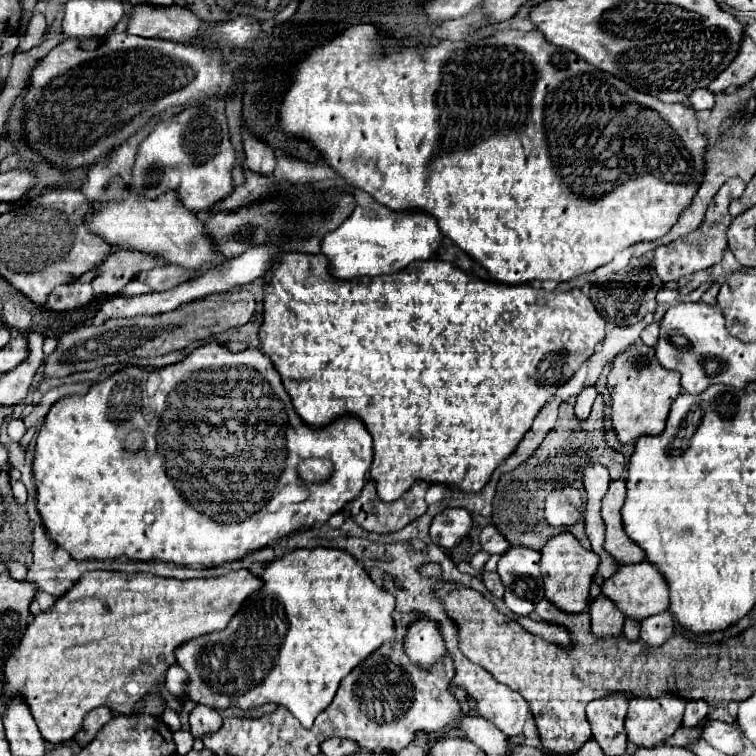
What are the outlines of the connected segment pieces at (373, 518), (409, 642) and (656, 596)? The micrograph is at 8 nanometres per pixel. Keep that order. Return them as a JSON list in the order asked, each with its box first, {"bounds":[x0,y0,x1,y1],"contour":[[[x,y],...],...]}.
[{"bounds":[350,480,428,532],"contour":[[[368,480],[350,512],[356,524],[370,532],[396,532],[426,512],[426,490],[428,484],[414,484],[400,500],[384,504],[376,496],[376,484]]]},{"bounds":[404,620,446,666],"contour":[[[432,620],[412,622],[408,626],[404,640],[406,640],[406,654],[410,656],[412,662],[420,666],[428,666],[446,654],[440,630]]]},{"bounds":[600,562,668,622],"contour":[[[640,562],[634,566],[620,566],[602,586],[600,592],[602,596],[606,596],[608,600],[614,602],[614,606],[624,614],[624,618],[642,622],[654,614],[666,612],[668,610],[668,586],[664,584],[664,578],[660,576],[660,572],[656,572],[654,568],[650,568],[652,564]]]}]

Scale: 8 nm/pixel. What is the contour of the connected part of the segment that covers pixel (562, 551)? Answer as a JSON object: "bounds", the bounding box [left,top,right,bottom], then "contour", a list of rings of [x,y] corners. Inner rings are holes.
{"bounds":[540,532,600,614],"contour":[[[562,532],[546,542],[542,548],[540,572],[544,578],[544,594],[546,598],[562,612],[578,614],[588,608],[588,590],[592,584],[592,574],[598,570],[600,556],[592,550],[586,550],[570,532]]]}

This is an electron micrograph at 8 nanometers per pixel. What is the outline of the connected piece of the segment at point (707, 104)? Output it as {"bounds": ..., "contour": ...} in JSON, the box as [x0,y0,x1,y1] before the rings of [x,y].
{"bounds":[690,88,714,110],"contour":[[[700,88],[690,96],[690,104],[696,110],[712,110],[714,108],[714,94],[706,88]]]}

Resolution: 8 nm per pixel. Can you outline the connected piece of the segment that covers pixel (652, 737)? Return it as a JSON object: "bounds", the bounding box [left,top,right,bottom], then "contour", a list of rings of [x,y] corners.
{"bounds":[626,694,686,748],"contour":[[[672,694],[660,698],[630,698],[626,714],[628,742],[642,748],[662,744],[682,724],[684,708],[686,700]]]}

